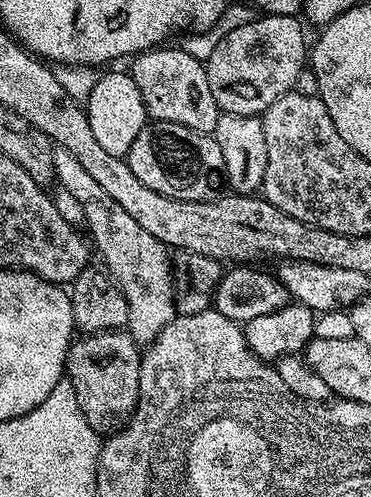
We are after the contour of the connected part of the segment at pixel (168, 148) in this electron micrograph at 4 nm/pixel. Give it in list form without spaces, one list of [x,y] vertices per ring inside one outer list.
[[[150,120],[135,135],[135,143],[131,143],[127,154],[127,160],[135,179],[151,191],[159,191],[159,195],[167,195],[171,199],[183,199],[184,201],[216,201],[222,196],[221,189],[227,184],[225,176],[225,164],[223,163],[223,151],[219,151],[219,143],[208,133],[200,133],[191,127],[183,127],[179,123],[163,123]]]

